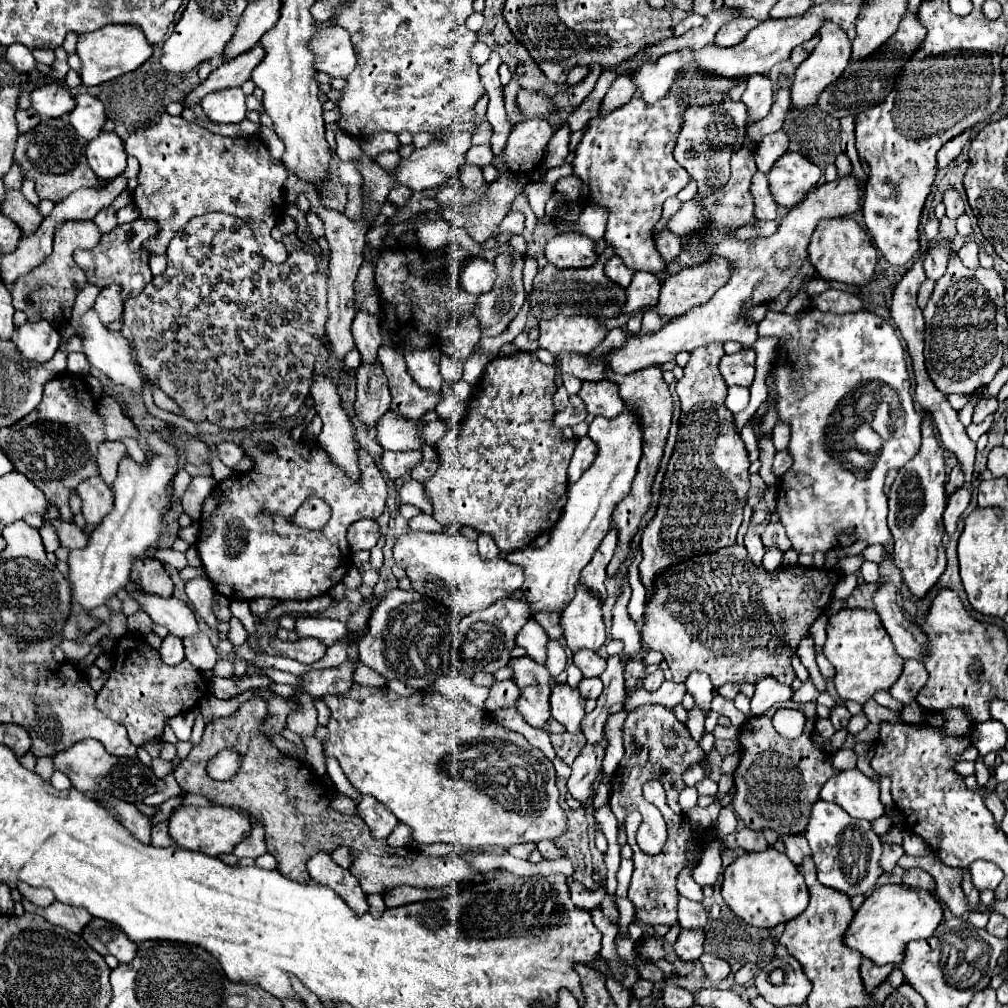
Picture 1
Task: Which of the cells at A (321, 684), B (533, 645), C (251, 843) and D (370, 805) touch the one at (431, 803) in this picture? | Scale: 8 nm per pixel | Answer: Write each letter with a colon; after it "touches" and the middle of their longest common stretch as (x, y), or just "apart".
A: touches (339, 692)
B: apart
C: apart
D: touches (382, 804)

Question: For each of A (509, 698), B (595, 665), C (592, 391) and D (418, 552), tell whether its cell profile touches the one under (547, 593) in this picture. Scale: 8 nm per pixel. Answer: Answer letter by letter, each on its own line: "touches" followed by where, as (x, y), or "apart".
A: apart
B: apart
C: touches (613, 417)
D: touches (521, 566)

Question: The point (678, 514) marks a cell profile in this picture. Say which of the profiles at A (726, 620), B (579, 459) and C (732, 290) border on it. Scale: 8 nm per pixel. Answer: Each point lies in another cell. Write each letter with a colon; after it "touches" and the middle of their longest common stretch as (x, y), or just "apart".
A: touches (711, 551)
B: apart
C: touches (705, 344)

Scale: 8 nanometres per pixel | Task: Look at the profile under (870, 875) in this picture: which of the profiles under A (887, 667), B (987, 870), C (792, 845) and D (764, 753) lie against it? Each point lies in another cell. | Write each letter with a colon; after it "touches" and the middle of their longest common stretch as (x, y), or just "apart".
A: apart
B: apart
C: touches (808, 843)
D: touches (809, 814)

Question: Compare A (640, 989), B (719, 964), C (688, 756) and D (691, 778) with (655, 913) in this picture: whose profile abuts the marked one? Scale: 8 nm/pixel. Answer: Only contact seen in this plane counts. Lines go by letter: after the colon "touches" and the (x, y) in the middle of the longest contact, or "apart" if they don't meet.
A: apart
B: apart
C: touches (664, 793)
D: apart

